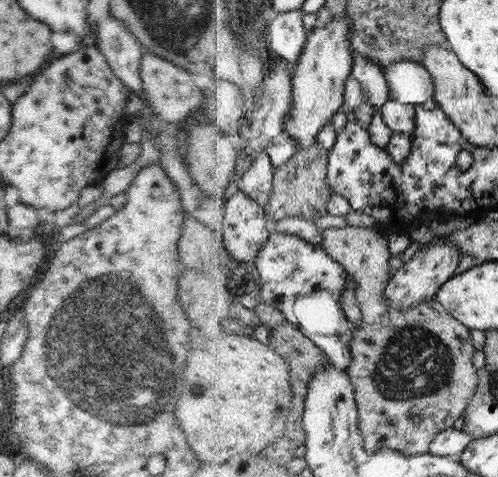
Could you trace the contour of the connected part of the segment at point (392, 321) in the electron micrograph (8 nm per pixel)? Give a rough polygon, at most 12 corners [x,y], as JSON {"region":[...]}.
{"region":[[389,238],[322,246],[356,279],[369,451],[428,454],[474,398],[470,328],[438,301],[389,306]]}

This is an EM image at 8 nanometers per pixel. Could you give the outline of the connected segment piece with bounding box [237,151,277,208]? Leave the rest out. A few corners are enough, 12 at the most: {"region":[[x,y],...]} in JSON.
{"region":[[264,151],[237,189],[267,208],[277,169]]}

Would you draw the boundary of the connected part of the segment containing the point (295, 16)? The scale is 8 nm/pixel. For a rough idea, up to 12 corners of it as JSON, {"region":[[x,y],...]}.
{"region":[[304,9],[280,13],[268,44],[298,64],[309,41]]}

